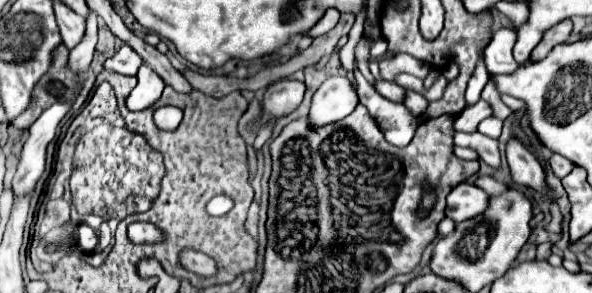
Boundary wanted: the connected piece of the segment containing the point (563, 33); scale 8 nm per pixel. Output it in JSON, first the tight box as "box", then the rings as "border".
{"box":[531,20,573,62],"border":[[[563,20],[563,22],[559,22],[559,24],[555,24],[553,28],[549,28],[549,32],[543,34],[543,40],[539,42],[539,46],[533,50],[533,54],[531,54],[531,62],[543,60],[543,58],[553,50],[553,46],[563,44],[563,42],[569,38],[571,30],[573,30],[571,20]]]}

